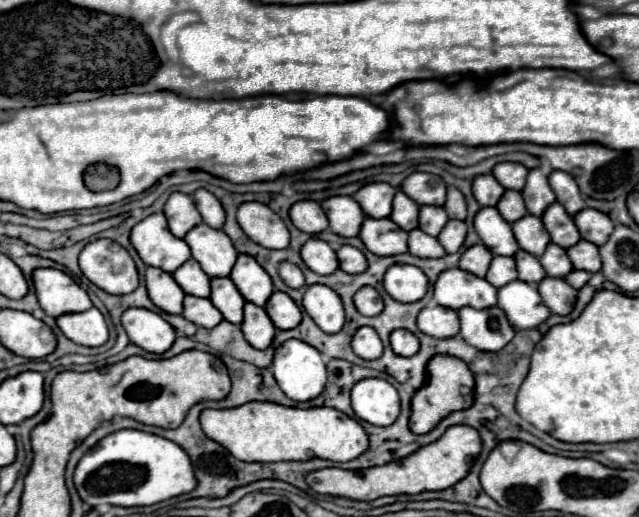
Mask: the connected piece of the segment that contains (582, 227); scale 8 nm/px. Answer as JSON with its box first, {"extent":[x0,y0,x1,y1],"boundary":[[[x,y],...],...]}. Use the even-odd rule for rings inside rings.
{"extent":[573,207,615,245],"boundary":[[[585,207],[583,211],[579,211],[573,219],[575,219],[575,225],[577,225],[581,237],[595,245],[603,245],[609,239],[609,233],[613,233],[613,229],[615,229],[615,225],[607,213],[601,213],[591,207]]]}

